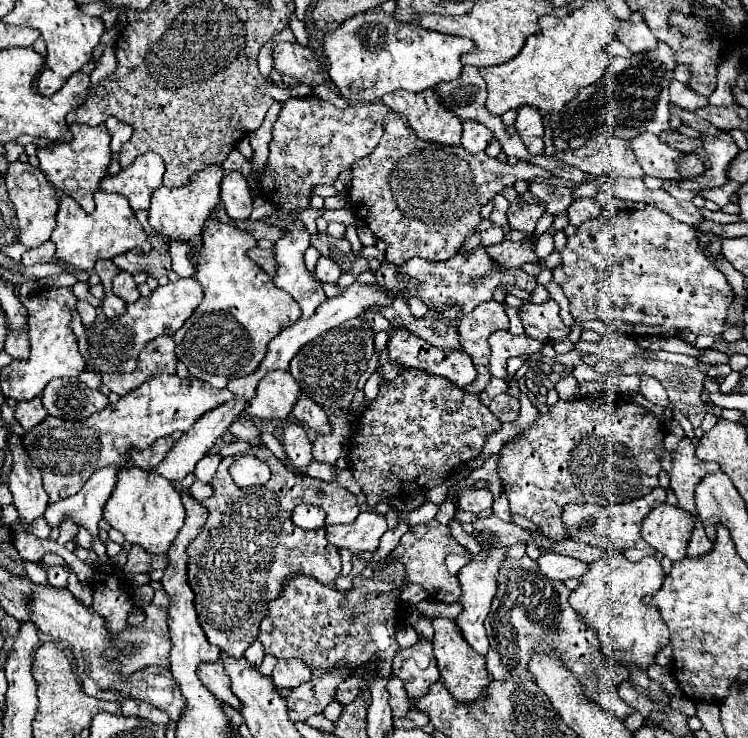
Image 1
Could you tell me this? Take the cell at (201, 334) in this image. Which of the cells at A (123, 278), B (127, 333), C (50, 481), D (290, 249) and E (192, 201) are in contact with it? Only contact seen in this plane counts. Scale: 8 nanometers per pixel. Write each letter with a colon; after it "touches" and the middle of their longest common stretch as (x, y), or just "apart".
A: apart
B: touches (196, 307)
C: touches (207, 382)
D: touches (287, 293)
E: touches (201, 234)

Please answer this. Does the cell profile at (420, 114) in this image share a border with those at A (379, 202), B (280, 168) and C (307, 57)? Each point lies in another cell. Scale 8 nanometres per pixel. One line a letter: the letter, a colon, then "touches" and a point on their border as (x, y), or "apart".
A: touches (417, 135)
B: touches (386, 105)
C: apart

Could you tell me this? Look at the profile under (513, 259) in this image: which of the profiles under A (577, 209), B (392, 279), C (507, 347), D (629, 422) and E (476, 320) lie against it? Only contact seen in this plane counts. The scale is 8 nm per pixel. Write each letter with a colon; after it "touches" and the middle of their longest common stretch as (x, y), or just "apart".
A: apart
B: touches (494, 263)
C: apart
D: apart
E: apart

